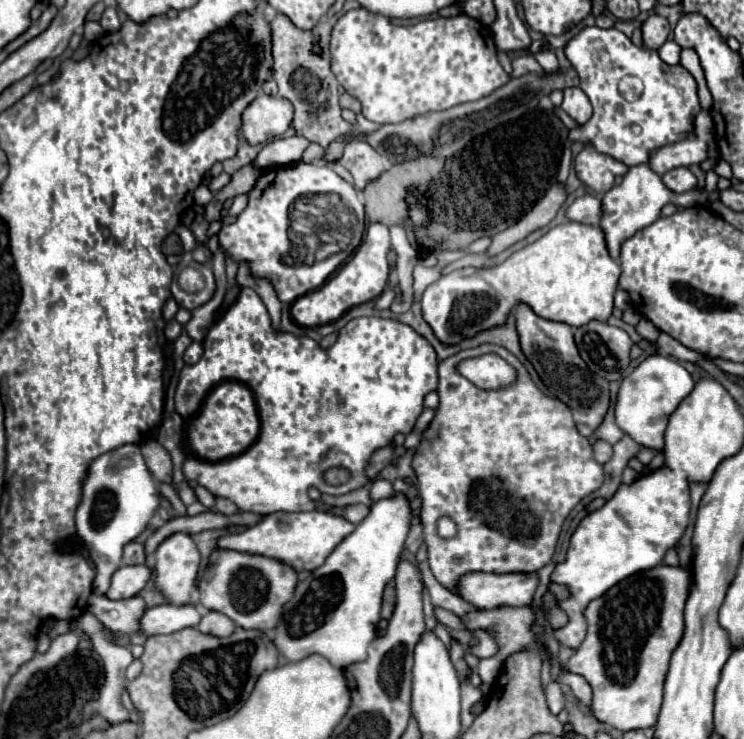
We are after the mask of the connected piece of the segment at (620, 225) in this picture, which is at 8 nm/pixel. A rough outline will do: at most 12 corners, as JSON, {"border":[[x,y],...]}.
{"border":[[649,164],[631,166],[603,198],[611,258],[665,204],[705,204],[705,190],[671,192]]}

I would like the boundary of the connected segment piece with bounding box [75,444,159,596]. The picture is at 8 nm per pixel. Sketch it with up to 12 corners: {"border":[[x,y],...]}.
{"border":[[139,444],[89,466],[77,534],[105,596],[159,506]]}

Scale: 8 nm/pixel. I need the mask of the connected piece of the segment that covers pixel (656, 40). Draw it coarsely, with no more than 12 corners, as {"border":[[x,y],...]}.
{"border":[[651,14],[643,26],[643,46],[659,50],[669,22]]}

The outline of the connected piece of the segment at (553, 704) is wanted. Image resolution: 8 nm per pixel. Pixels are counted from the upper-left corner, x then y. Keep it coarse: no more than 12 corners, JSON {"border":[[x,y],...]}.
{"border":[[559,682],[545,688],[547,706],[553,714],[563,710],[563,692]]}

